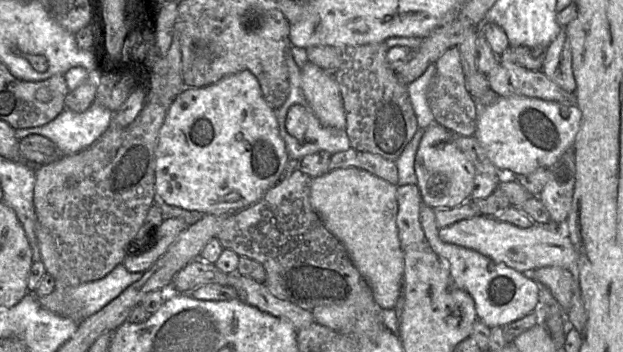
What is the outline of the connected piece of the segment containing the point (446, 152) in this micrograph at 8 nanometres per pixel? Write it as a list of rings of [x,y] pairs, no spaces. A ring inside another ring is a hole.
[[[431,122],[424,131],[414,163],[421,200],[432,208],[453,208],[470,199],[477,172],[471,161],[457,147],[454,131]]]

